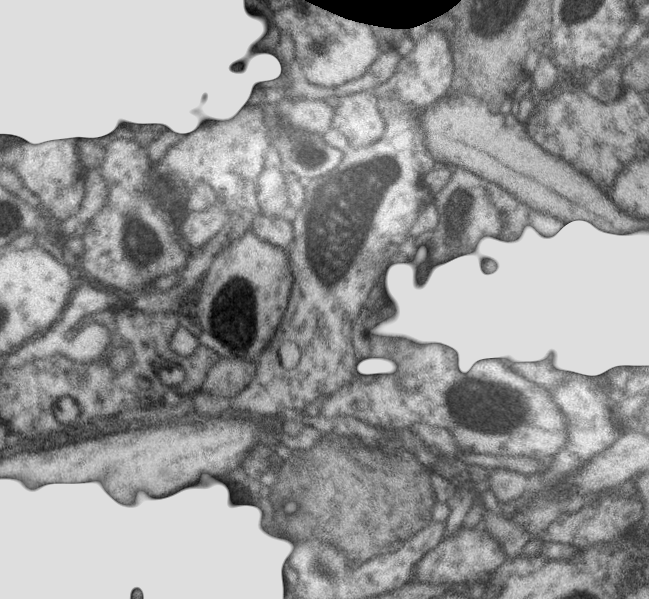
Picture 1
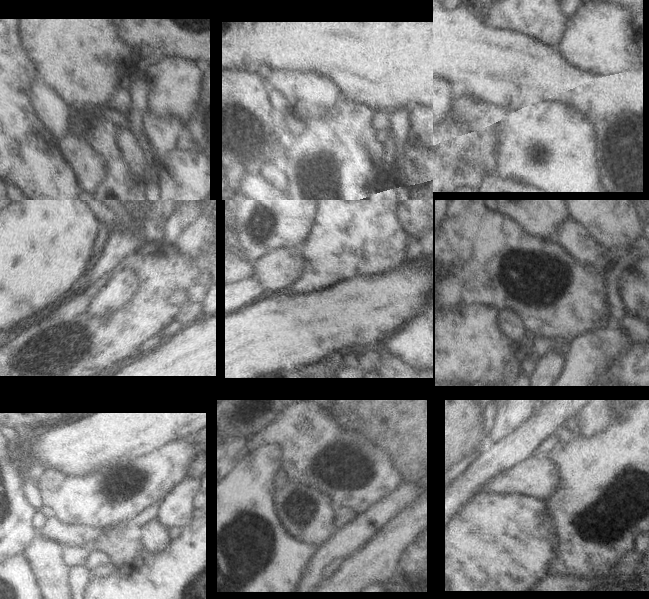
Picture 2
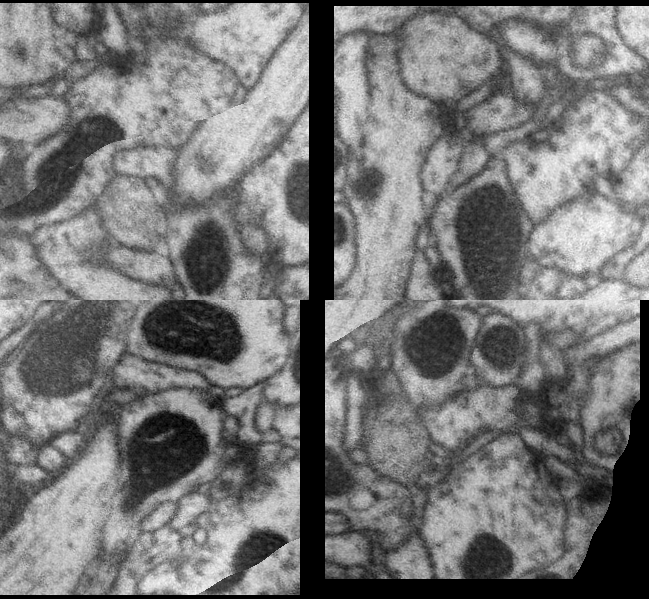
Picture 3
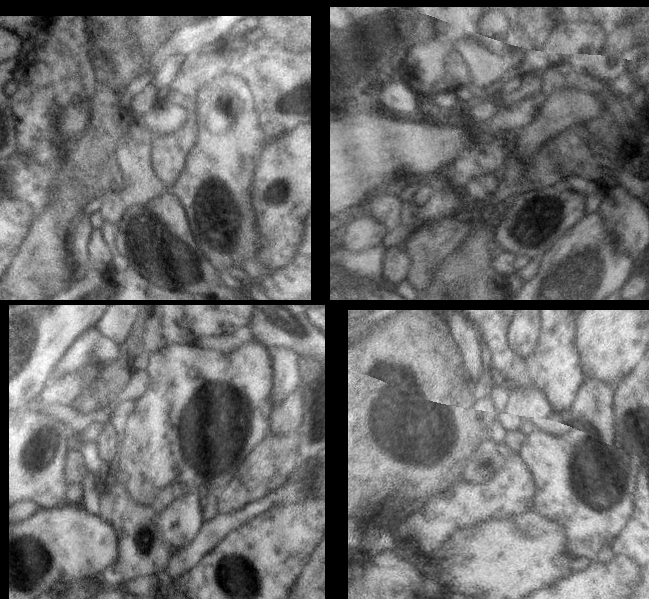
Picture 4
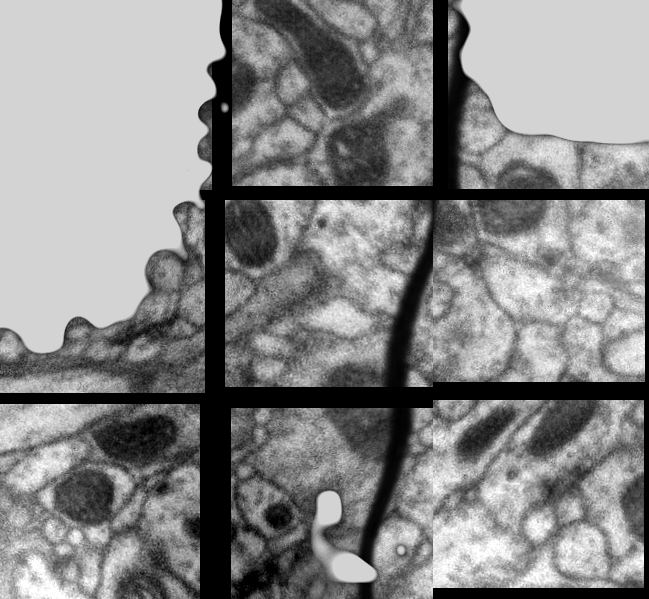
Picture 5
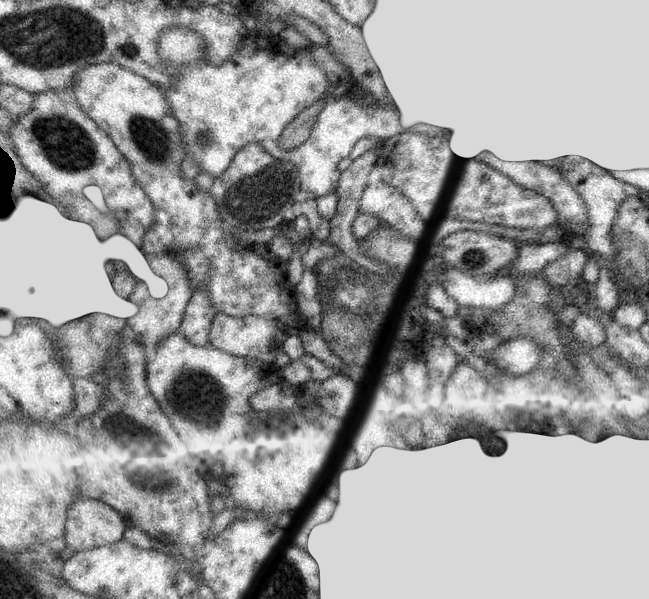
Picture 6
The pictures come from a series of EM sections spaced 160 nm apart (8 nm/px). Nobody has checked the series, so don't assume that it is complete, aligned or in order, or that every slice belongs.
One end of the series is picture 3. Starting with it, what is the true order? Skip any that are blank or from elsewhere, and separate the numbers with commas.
3, 2, 1, 5, 4, 6

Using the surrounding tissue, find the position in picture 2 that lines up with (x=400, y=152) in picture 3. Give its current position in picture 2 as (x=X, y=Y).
(x=169, y=32)

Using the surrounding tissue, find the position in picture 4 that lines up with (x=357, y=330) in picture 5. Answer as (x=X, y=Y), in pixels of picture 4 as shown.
(x=384, y=342)

